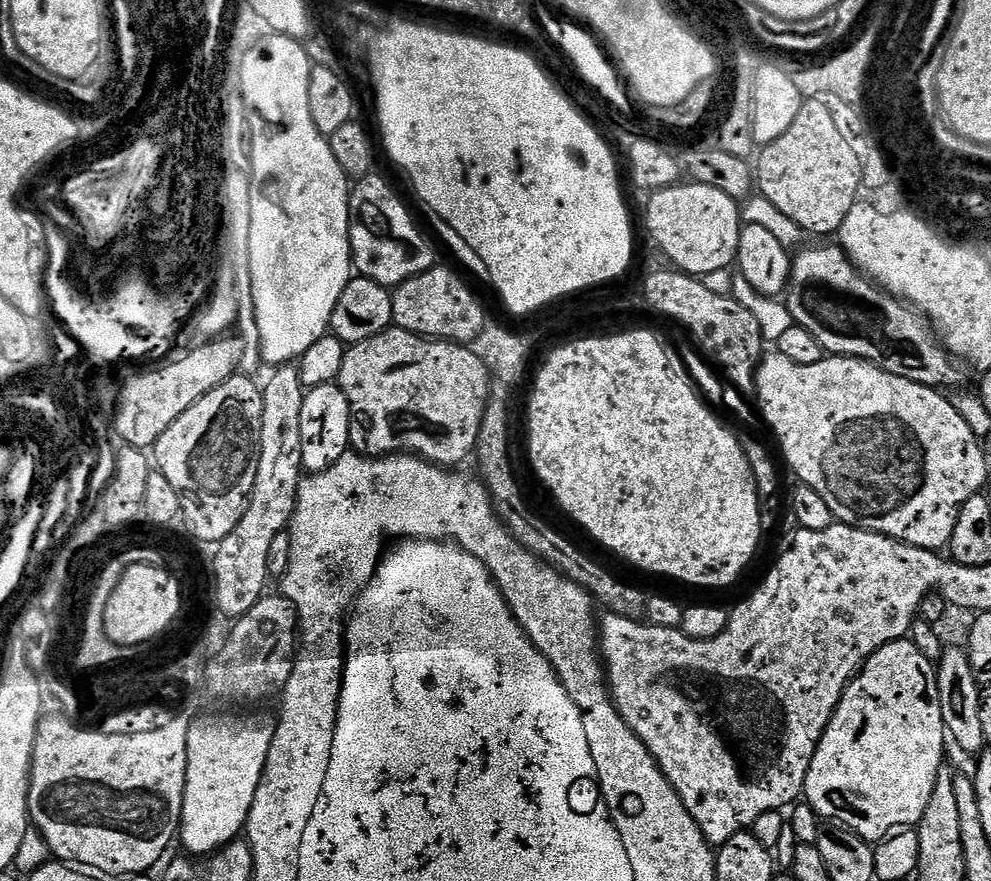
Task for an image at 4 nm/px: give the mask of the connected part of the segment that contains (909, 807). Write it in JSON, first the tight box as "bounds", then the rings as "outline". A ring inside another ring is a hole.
{"bounds":[802,639,946,842],"outline":[[[911,639],[895,640],[886,646],[882,646],[876,653],[865,662],[863,668],[844,692],[844,697],[838,702],[836,713],[826,726],[822,738],[818,742],[818,750],[810,762],[810,770],[806,774],[806,782],[802,793],[803,799],[816,811],[817,816],[828,822],[844,825],[845,828],[854,830],[861,838],[869,842],[879,842],[891,836],[897,830],[908,830],[919,825],[924,815],[927,802],[934,792],[935,780],[938,778],[939,768],[946,764],[944,758],[944,740],[946,744],[946,729],[942,718],[942,706],[938,698],[938,682],[936,681],[937,665],[918,650],[918,646],[912,644]]]}

